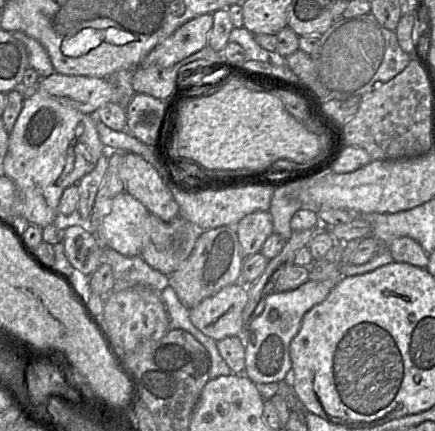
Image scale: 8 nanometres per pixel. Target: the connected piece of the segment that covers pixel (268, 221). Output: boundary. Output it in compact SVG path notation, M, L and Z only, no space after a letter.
M256 211L244 216L235 226L241 253L248 258L261 248L266 239L273 233L273 219L269 211Z

